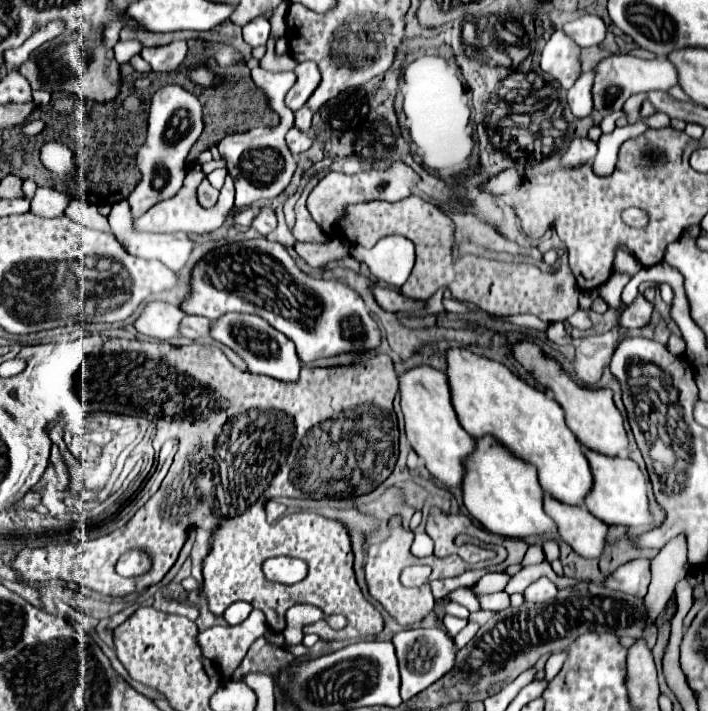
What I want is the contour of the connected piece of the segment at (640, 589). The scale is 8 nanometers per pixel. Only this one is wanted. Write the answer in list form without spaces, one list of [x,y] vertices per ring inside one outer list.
[[[647,558],[631,560],[619,566],[613,574],[609,574],[603,580],[603,586],[607,586],[609,590],[619,590],[619,592],[635,594],[637,598],[643,598],[647,594],[647,586],[651,580],[649,566],[651,566],[651,560]]]

